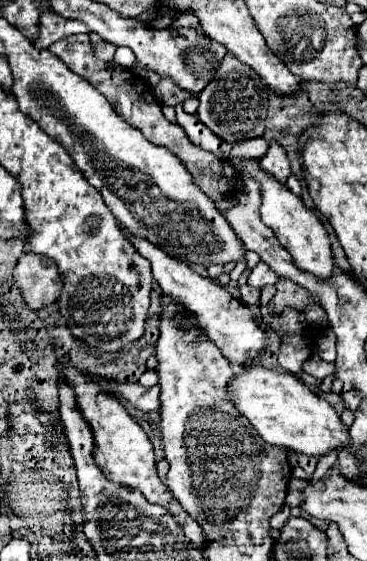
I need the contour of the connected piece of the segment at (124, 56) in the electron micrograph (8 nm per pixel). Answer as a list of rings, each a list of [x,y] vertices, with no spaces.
[[[118,47],[116,55],[114,55],[114,61],[121,66],[136,69],[136,57],[132,53],[132,49],[128,49],[128,47]]]

